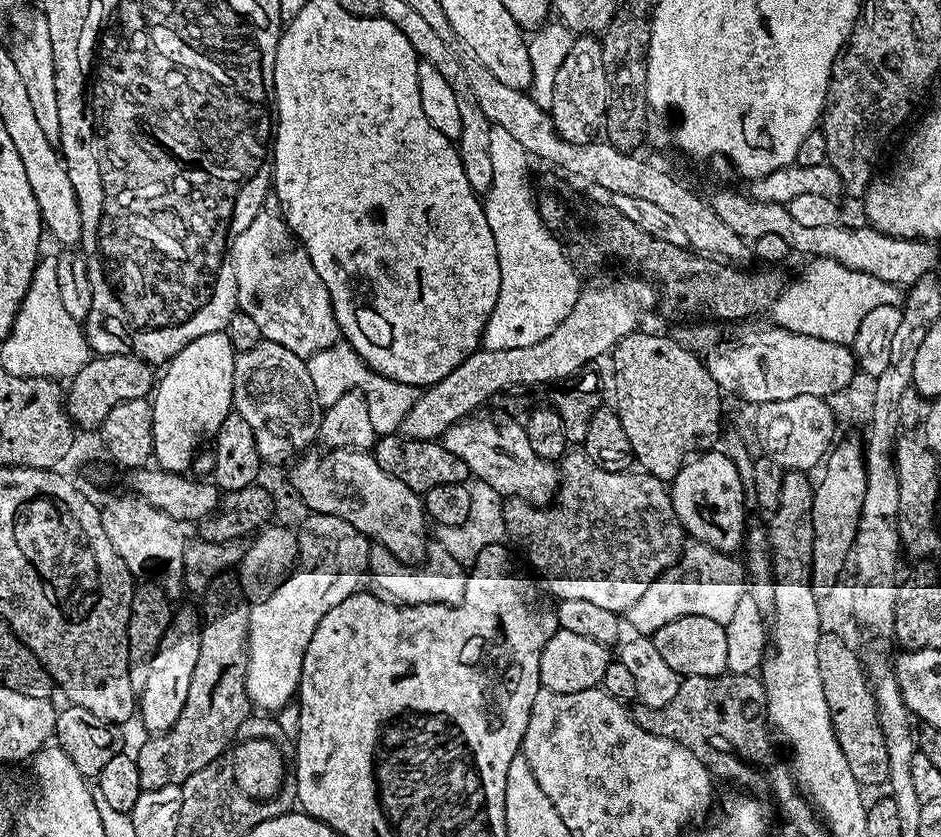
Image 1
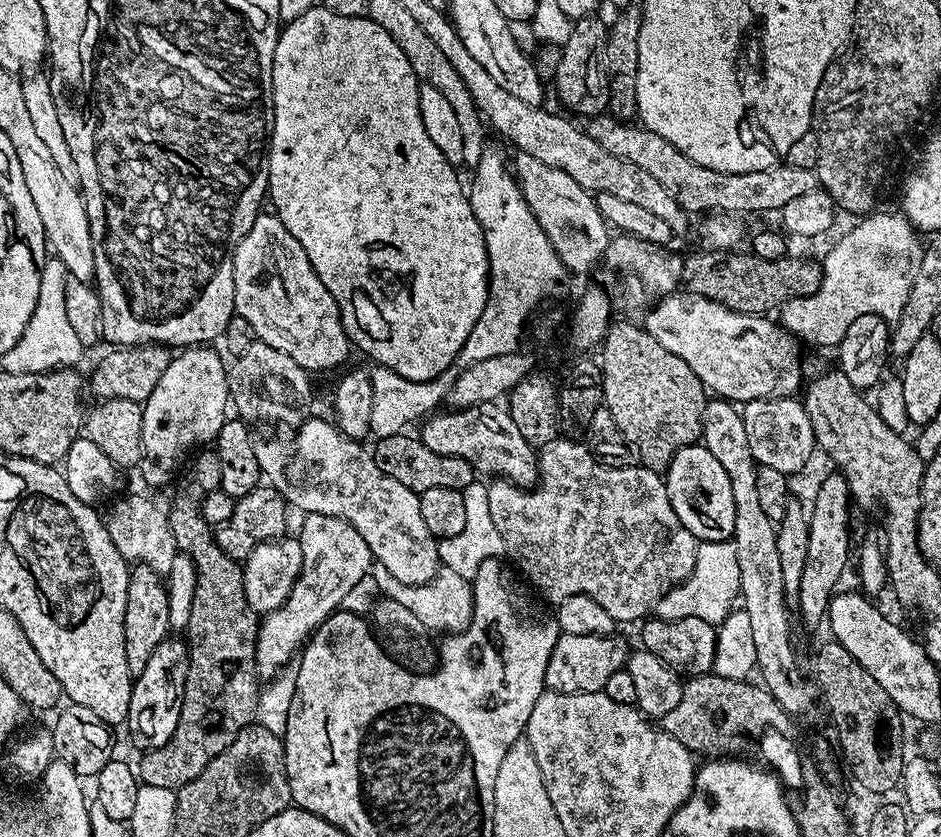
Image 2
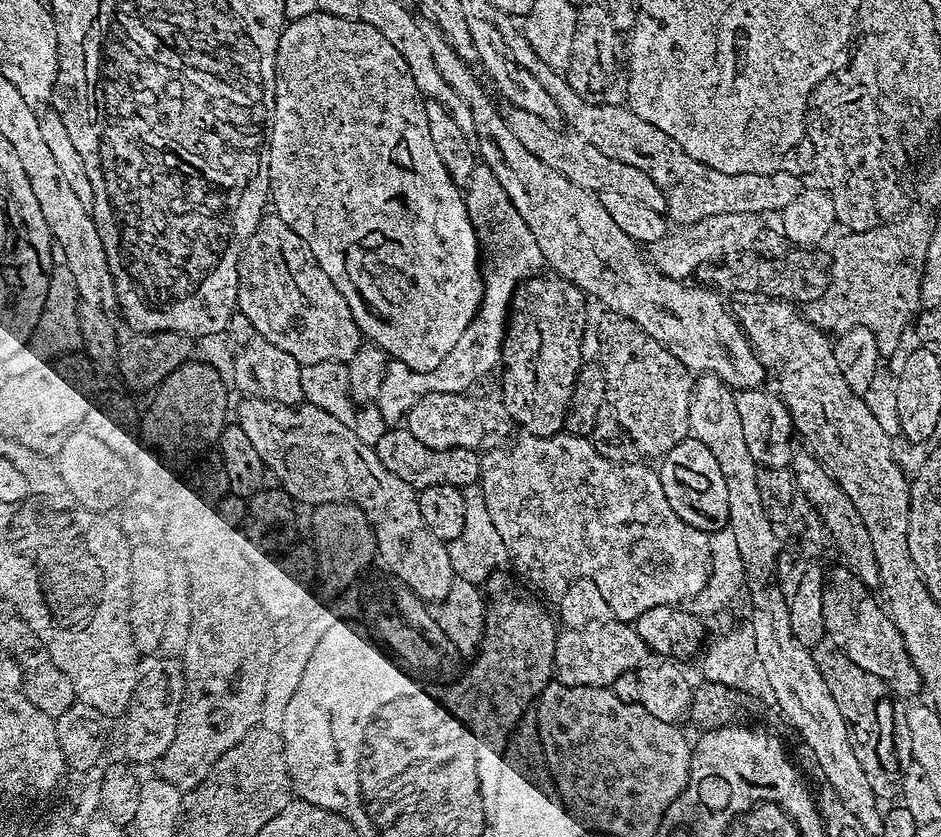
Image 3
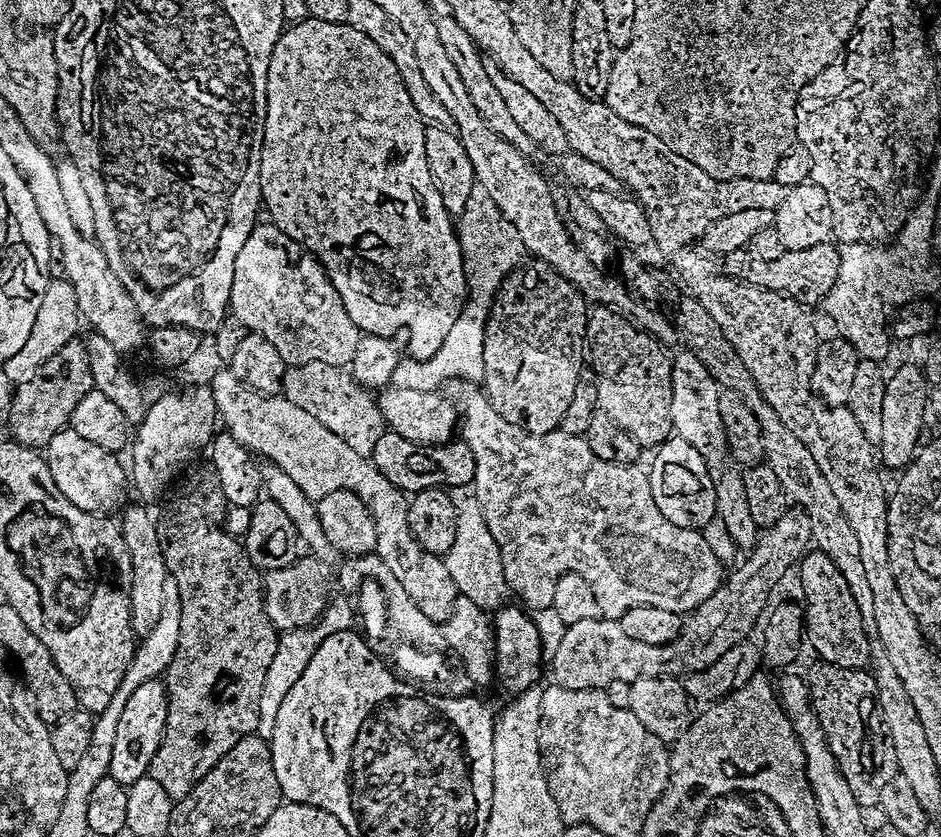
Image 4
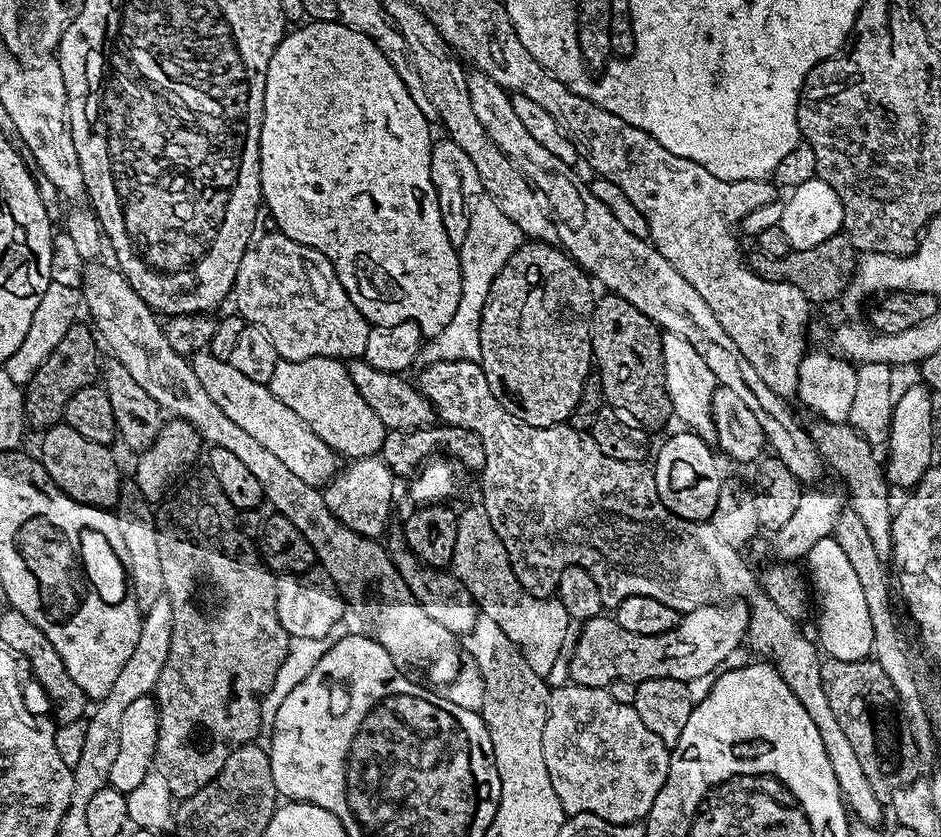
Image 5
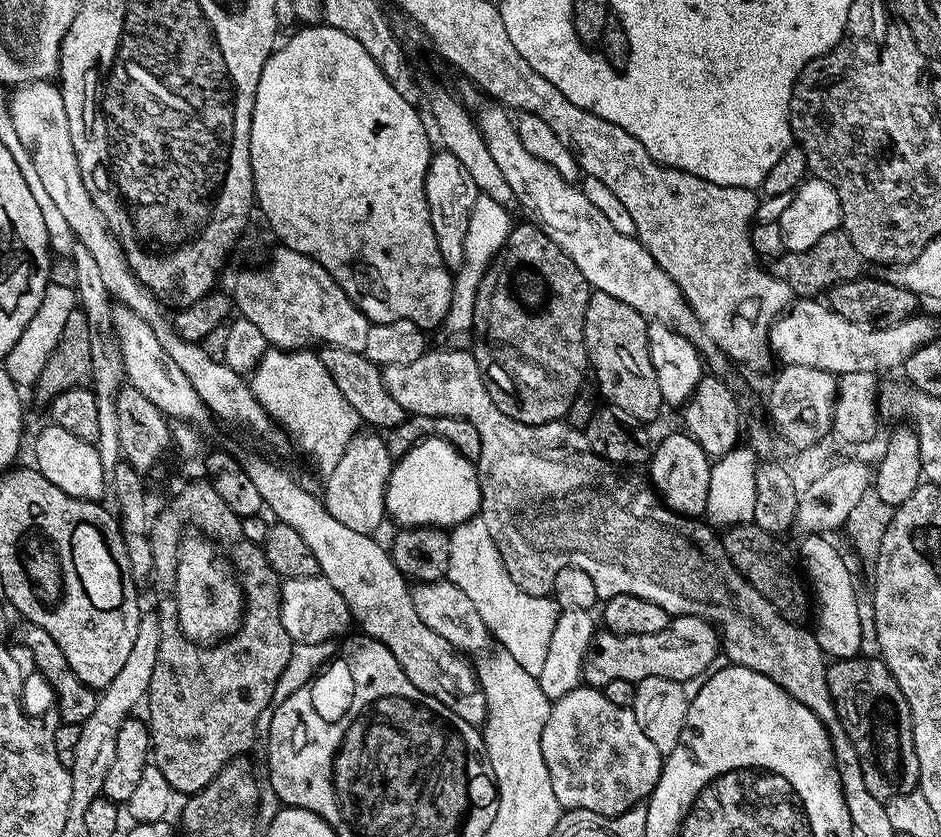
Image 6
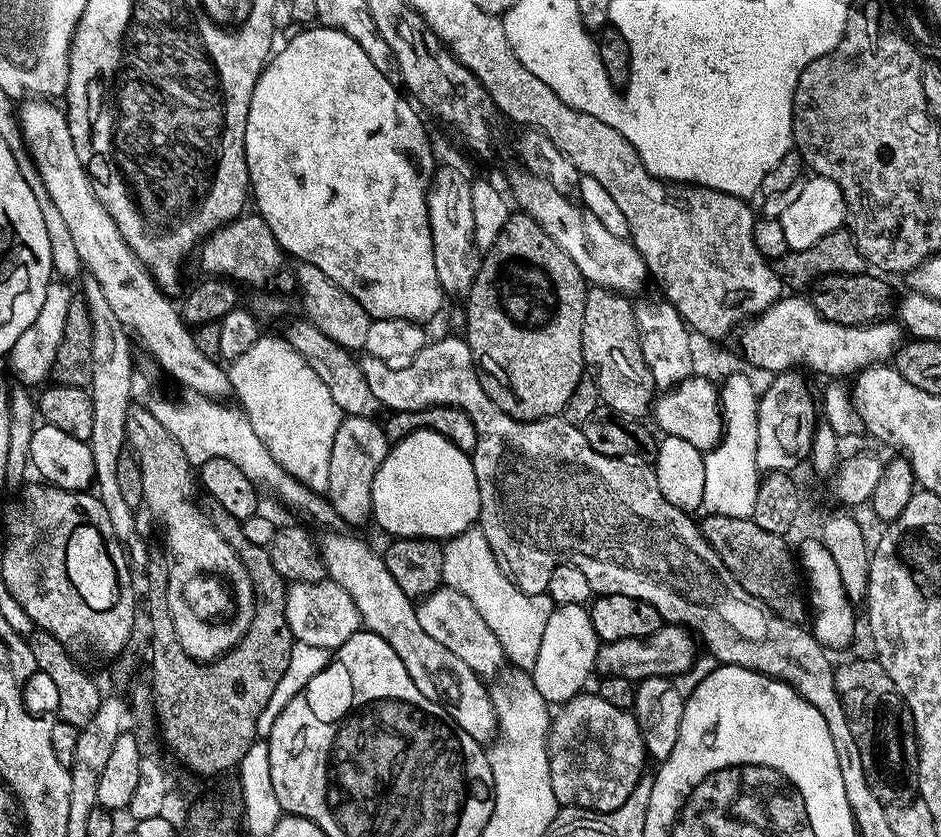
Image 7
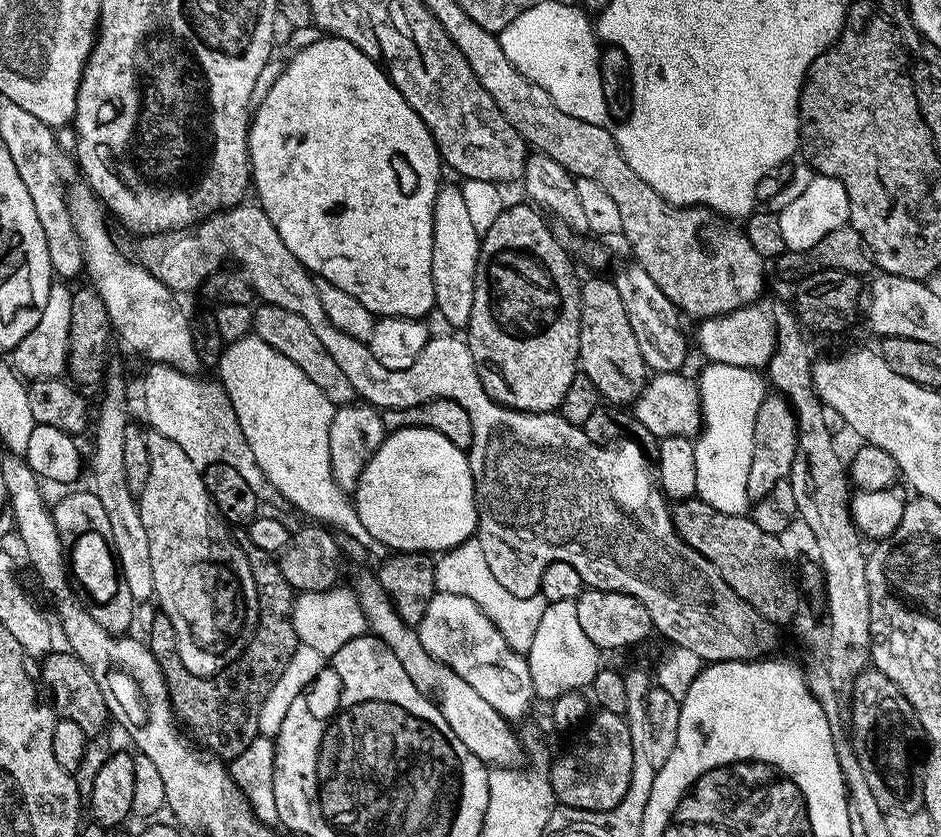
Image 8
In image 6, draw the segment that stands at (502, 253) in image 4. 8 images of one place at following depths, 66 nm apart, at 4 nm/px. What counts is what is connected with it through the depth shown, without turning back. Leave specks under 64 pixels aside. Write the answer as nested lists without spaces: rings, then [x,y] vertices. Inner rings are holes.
[[[483,194],[477,195],[472,202],[472,213],[468,215],[468,229],[464,243],[464,263],[455,273],[452,285],[452,307],[448,309],[446,317],[446,324],[449,324],[456,332],[467,333],[472,327],[478,286],[482,282],[489,264],[496,259],[514,227],[514,220],[508,217],[508,211],[509,209],[505,205],[499,204],[494,198]]]

